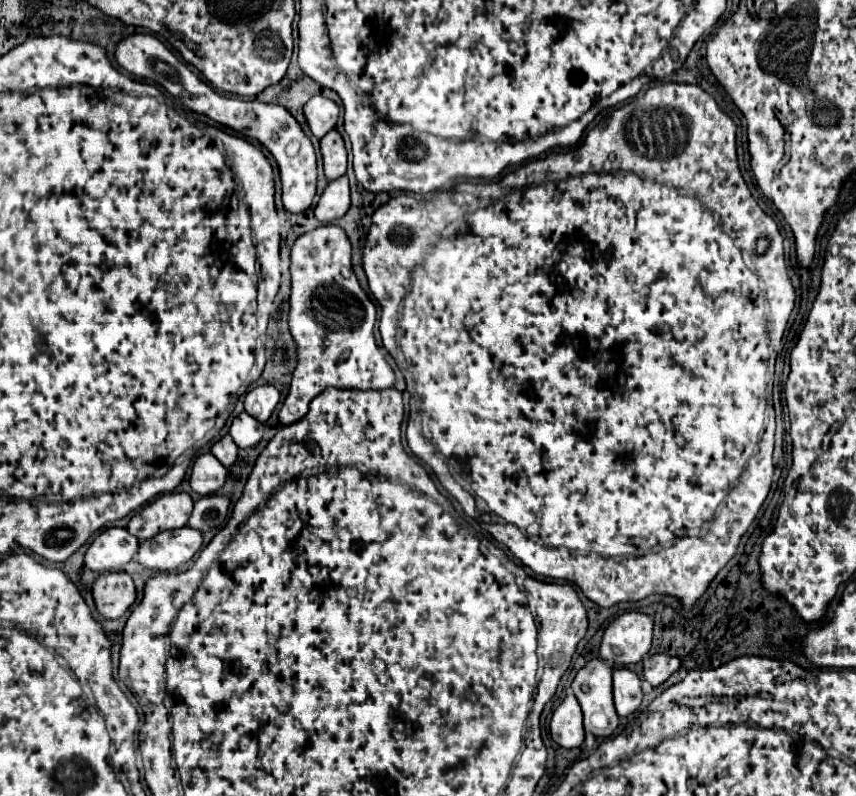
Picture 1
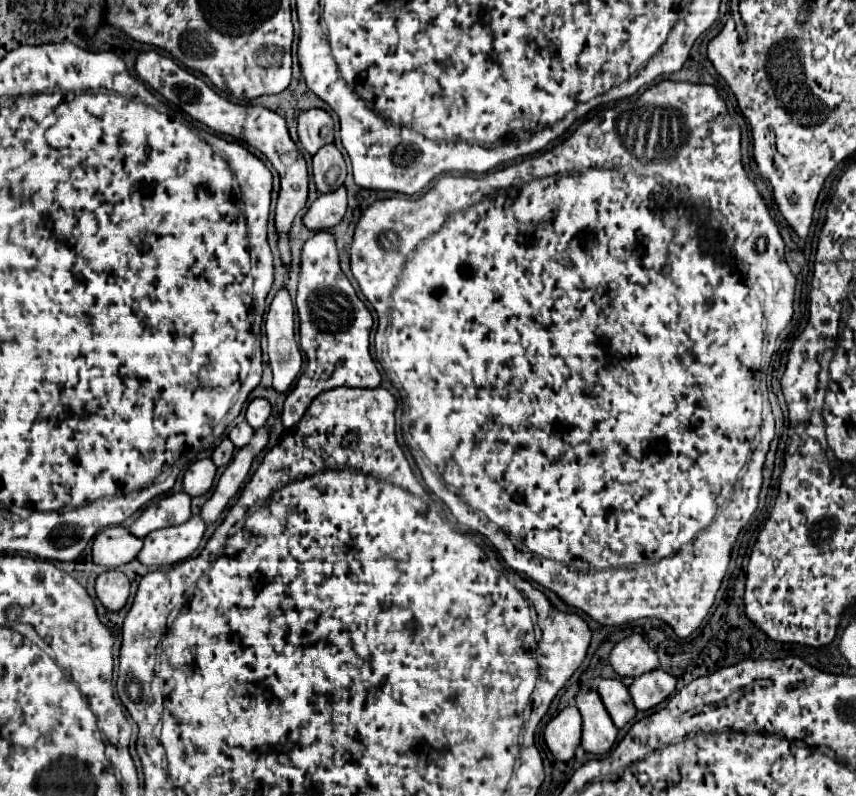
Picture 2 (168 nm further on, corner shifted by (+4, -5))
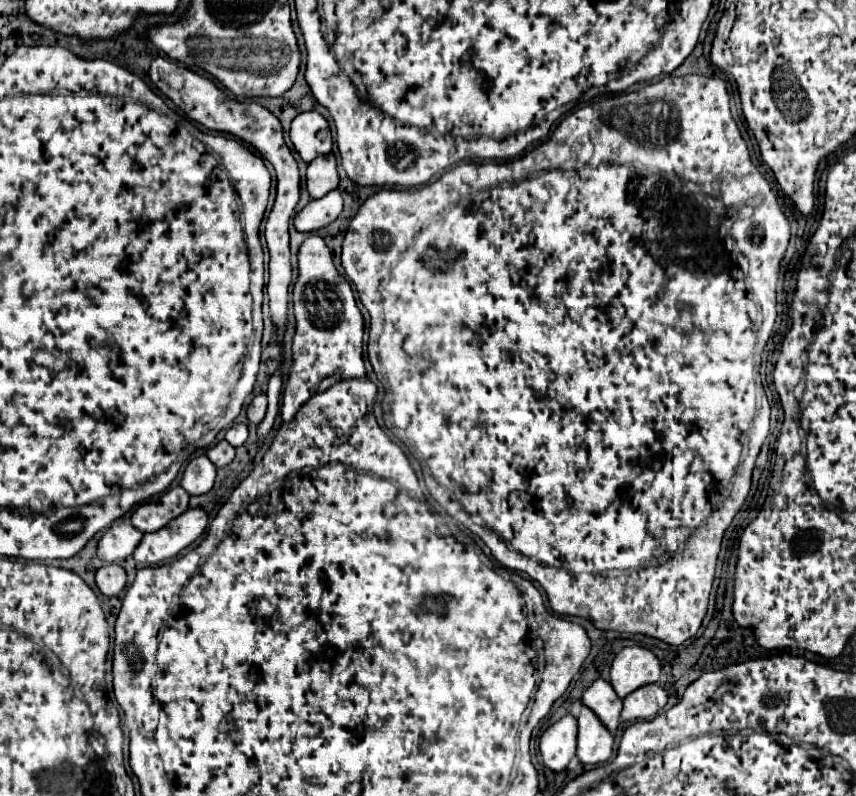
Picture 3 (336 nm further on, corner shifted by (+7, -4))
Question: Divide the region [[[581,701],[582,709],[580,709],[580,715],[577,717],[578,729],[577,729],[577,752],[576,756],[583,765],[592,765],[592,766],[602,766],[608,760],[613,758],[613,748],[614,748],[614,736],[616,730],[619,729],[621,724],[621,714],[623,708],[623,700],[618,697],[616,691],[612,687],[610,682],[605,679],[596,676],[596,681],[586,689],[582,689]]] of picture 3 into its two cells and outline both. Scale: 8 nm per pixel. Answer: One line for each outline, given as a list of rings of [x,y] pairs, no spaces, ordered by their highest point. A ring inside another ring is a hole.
[[[596,676],[596,681],[586,689],[582,689],[581,701],[596,713],[610,733],[616,734],[621,724],[623,700],[618,697],[610,682]]]
[[[582,705],[577,717],[576,756],[583,765],[602,766],[613,758],[614,736],[592,709]]]

